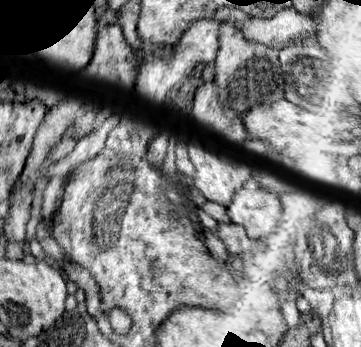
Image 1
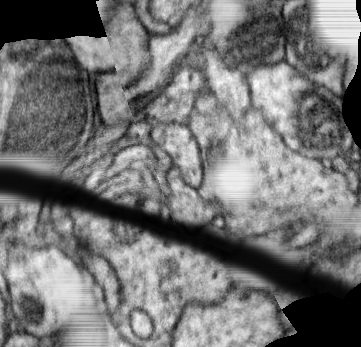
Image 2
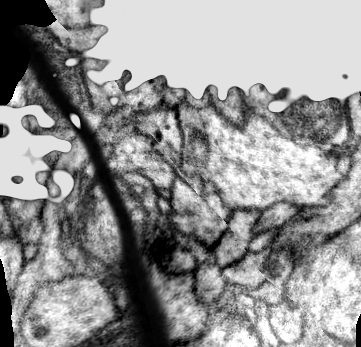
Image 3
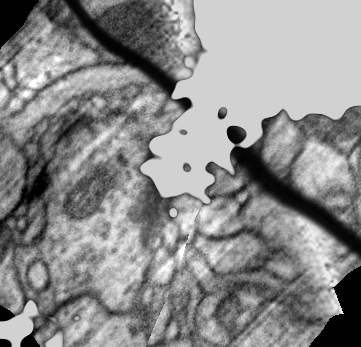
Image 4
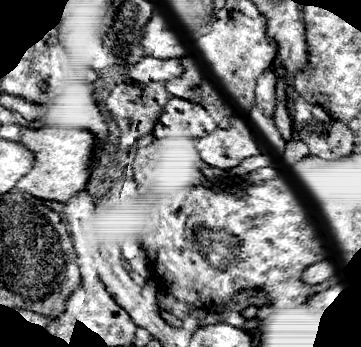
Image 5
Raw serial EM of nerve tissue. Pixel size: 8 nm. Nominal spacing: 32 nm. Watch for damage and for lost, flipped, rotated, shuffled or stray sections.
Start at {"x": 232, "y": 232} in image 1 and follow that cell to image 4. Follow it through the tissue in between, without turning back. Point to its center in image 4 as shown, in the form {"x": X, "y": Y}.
{"x": 161, "y": 271}

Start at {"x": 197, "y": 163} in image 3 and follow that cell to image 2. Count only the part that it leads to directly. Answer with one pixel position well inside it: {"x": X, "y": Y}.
{"x": 261, "y": 190}

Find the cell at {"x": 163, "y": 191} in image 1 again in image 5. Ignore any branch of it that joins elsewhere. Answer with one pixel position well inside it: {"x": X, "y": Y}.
{"x": 194, "y": 239}

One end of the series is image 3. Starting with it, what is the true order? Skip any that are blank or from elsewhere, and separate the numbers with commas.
3, 5, 4, 2, 1

